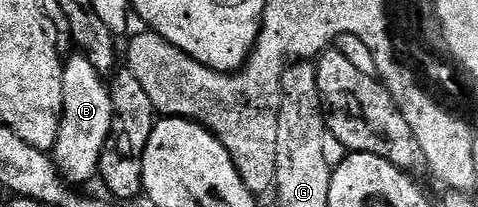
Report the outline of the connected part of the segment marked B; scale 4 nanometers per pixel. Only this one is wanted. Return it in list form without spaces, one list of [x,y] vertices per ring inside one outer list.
[[[74,53],[65,60],[62,69],[62,82],[64,92],[64,105],[62,106],[61,129],[52,152],[55,163],[63,176],[74,185],[84,183],[90,180],[98,172],[100,157],[103,153],[103,147],[107,143],[110,135],[111,123],[114,120],[114,106],[112,105],[109,86],[104,83],[103,74],[98,71],[91,63],[88,55],[84,53]]]

